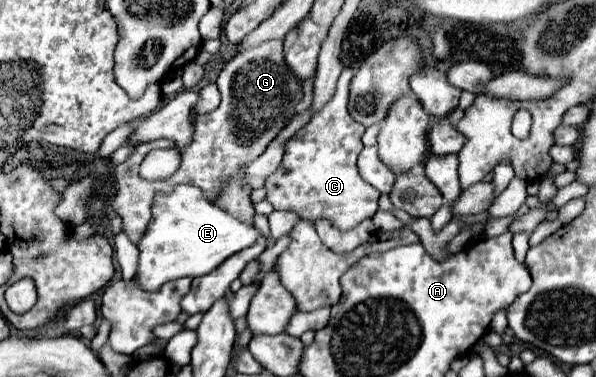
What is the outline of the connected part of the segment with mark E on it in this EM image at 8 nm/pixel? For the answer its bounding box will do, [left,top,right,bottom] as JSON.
[136,185,262,291]

